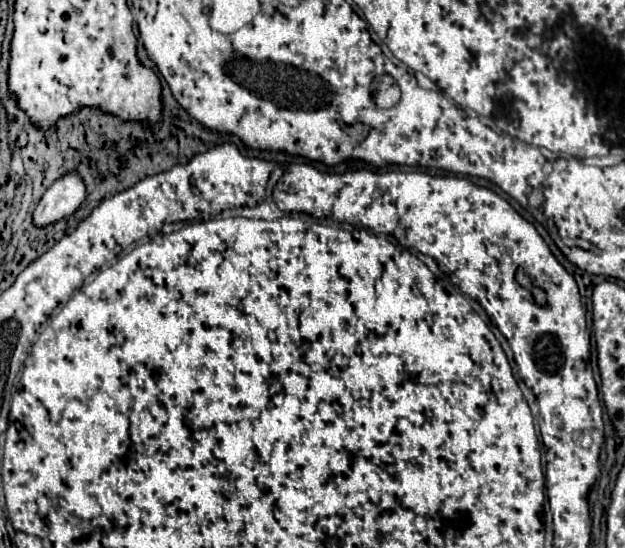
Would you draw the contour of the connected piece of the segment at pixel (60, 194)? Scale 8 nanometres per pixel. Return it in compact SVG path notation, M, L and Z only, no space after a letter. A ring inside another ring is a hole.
M74 169L72 173L66 173L64 177L56 179L52 187L42 195L34 211L34 223L38 227L44 227L72 215L80 207L84 197L86 197L86 185Z

